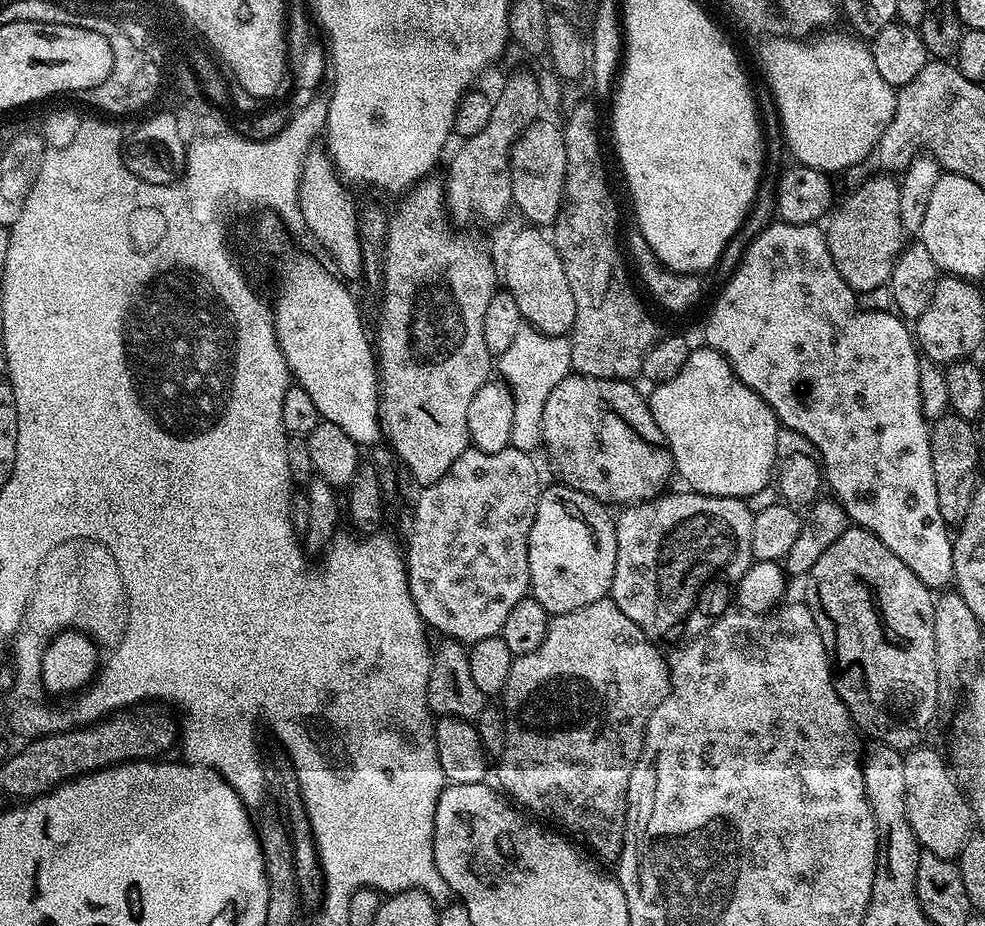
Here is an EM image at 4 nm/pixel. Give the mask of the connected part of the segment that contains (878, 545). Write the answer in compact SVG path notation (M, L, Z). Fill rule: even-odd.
M849 526L814 562L806 577L808 597L806 603L822 634L822 646L830 658L836 692L848 708L852 723L865 737L891 748L911 750L921 743L924 731L938 709L940 691L936 677L934 654L933 589L926 585L883 544L873 532Z

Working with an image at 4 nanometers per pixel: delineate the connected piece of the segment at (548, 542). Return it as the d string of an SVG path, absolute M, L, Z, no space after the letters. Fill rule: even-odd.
M556 482L553 488L545 487L540 493L534 526L528 539L530 562L531 599L538 601L550 614L573 612L595 600L605 599L611 593L614 566L616 565L616 525L608 517L609 509L593 496Z

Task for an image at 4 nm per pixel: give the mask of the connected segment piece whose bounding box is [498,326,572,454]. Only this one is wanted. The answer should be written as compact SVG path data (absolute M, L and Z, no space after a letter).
M531 326L521 327L518 338L514 338L510 350L506 350L498 357L498 372L501 372L503 383L512 391L514 402L514 426L512 427L511 447L520 452L535 453L535 448L541 447L540 427L542 426L542 406L546 406L546 398L550 398L550 390L562 382L572 372L572 346L567 335L547 336L544 332L537 332Z

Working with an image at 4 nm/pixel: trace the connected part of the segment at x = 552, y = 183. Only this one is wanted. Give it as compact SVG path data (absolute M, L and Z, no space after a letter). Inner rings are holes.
M541 118L524 131L514 142L510 158L512 202L515 211L525 216L532 226L551 226L556 223L564 197L566 178L566 142L559 123Z

